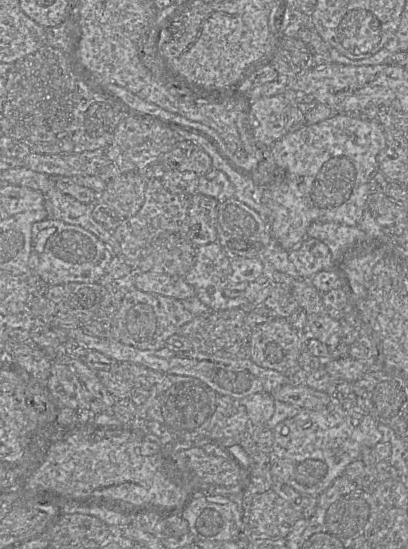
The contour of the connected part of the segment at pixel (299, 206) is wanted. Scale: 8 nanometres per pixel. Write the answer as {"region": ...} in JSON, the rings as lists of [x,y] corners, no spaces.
{"region":[[[334,113],[323,121],[285,133],[276,140],[262,154],[254,172],[247,176],[263,186],[262,203],[269,209],[267,226],[272,239],[286,251],[291,251],[307,237],[307,229],[313,222],[357,226],[366,209],[370,178],[378,170],[378,156],[385,147],[385,134],[378,122],[345,113]]]}

